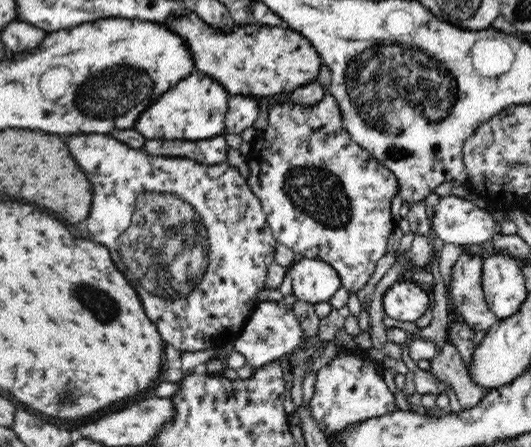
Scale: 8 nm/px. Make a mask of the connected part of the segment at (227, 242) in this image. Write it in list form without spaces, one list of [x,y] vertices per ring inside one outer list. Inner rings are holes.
[[[80,134],[66,137],[66,145],[80,165],[80,169],[86,173],[88,181],[94,187],[92,195],[92,211],[86,219],[86,227],[90,231],[90,241],[102,244],[108,248],[116,268],[127,278],[138,292],[146,316],[158,328],[162,339],[166,344],[172,345],[178,351],[204,351],[213,347],[224,347],[232,343],[241,333],[249,316],[254,311],[258,300],[258,293],[265,288],[268,267],[275,262],[274,246],[277,239],[270,229],[262,203],[250,190],[246,178],[242,176],[238,168],[230,165],[228,161],[219,165],[202,165],[185,158],[170,158],[168,156],[152,156],[142,150],[136,150],[122,141],[106,134]]]

